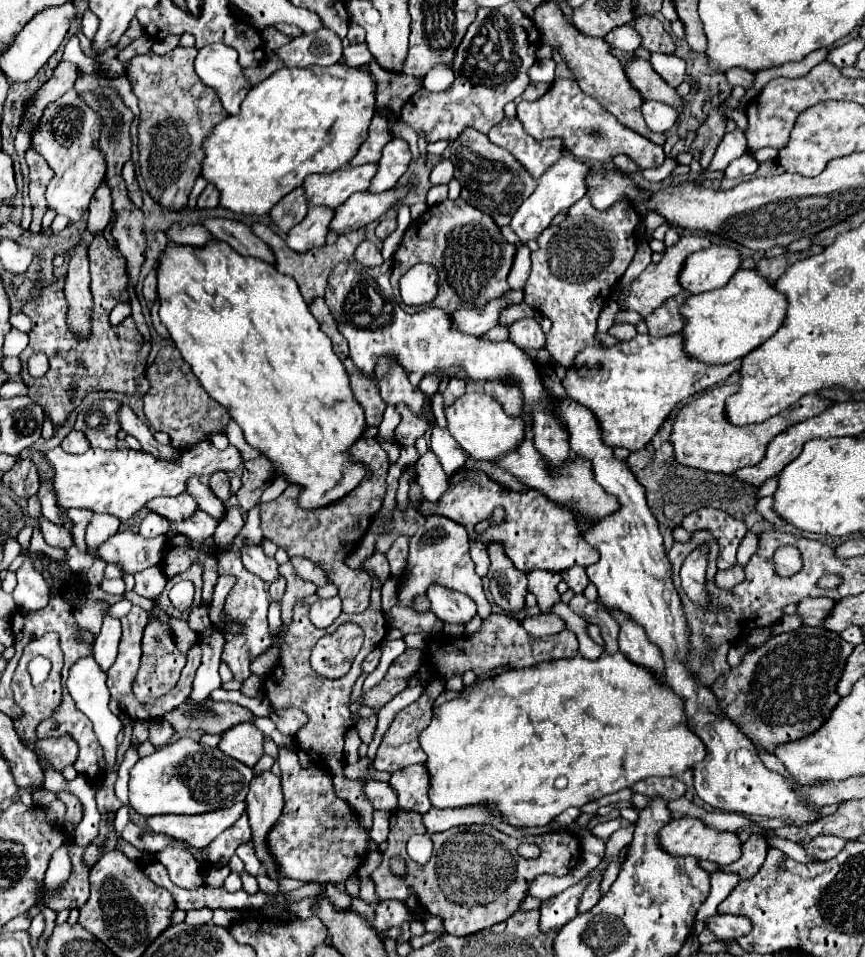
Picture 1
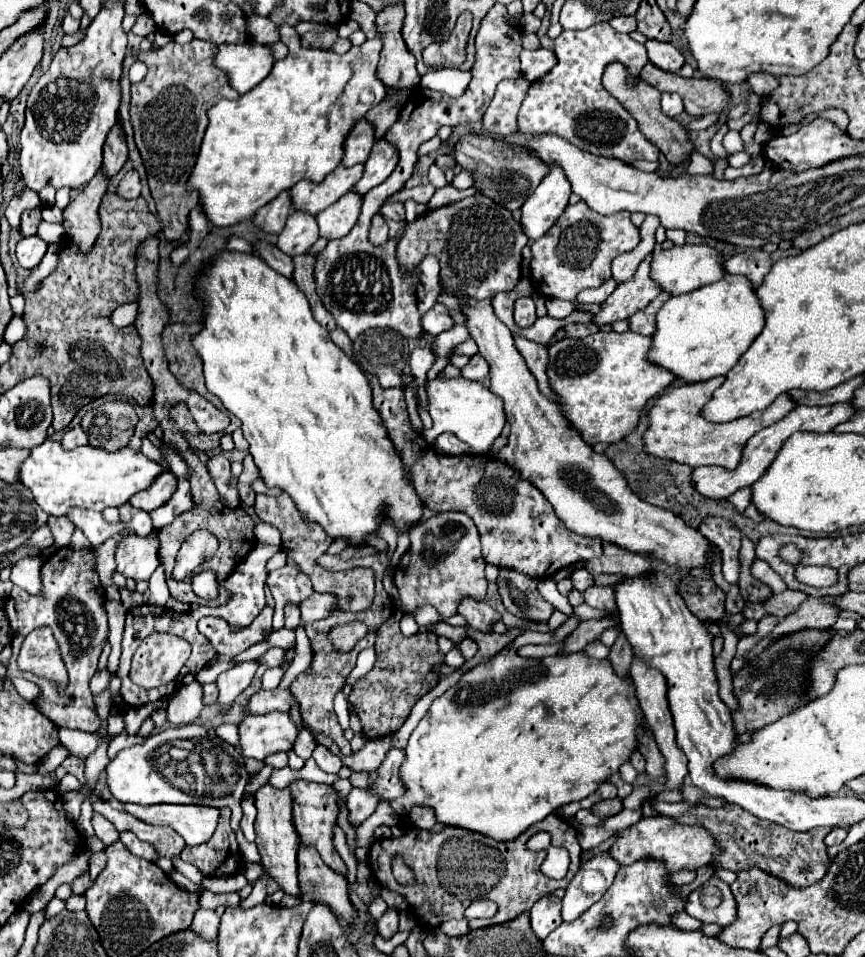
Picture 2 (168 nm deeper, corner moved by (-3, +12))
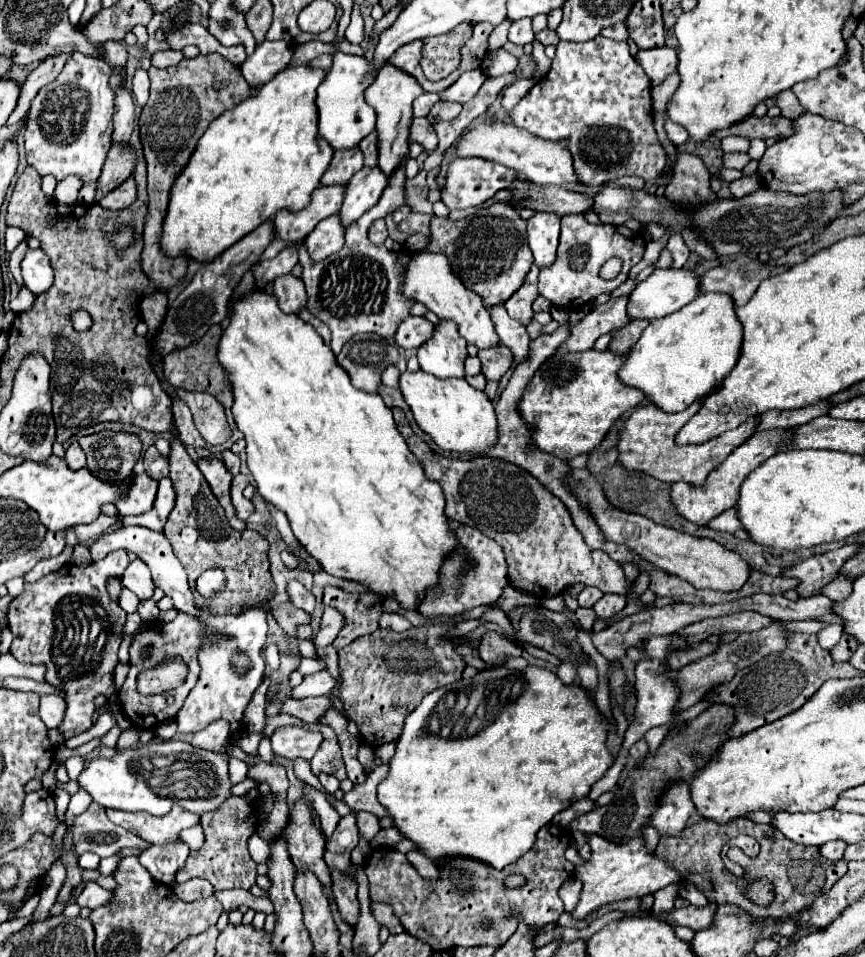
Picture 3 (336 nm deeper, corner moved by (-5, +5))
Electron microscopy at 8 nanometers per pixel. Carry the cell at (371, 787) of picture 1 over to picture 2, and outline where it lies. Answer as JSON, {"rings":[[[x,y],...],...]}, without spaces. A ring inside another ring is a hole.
{"rings":[[[353,787],[349,797],[347,797],[347,807],[349,807],[349,821],[353,825],[361,825],[377,807],[379,797],[373,795],[367,789],[361,787]]]}

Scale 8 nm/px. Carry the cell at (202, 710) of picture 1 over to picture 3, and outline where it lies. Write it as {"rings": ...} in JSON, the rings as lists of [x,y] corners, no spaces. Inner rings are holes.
{"rings":[[[331,694],[325,696],[317,696],[317,698],[301,698],[301,700],[285,700],[283,702],[283,712],[301,718],[303,722],[311,724],[311,722],[319,722],[323,718],[323,714],[333,706],[333,698]]]}

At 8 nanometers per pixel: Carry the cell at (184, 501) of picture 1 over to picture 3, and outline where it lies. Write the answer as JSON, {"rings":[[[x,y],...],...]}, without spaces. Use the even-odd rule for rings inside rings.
{"rings":[[[133,474],[129,480],[129,486],[125,490],[125,496],[115,502],[115,508],[119,516],[129,514],[141,514],[147,512],[147,508],[153,506],[157,494],[157,482],[151,480],[147,474]]]}

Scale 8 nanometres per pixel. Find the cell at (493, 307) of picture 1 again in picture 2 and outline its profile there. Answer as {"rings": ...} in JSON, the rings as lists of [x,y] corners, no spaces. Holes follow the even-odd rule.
{"rings":[[[441,303],[431,307],[427,317],[423,317],[423,329],[427,329],[429,335],[439,335],[439,333],[451,329],[453,325],[455,325],[455,321],[449,315],[449,309],[445,305],[441,305]]]}

